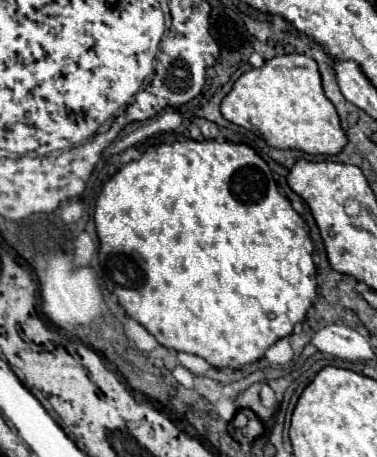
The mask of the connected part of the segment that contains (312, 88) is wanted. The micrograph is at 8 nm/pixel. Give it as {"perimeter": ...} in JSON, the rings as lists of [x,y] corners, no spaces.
{"perimeter":[[[285,54],[267,60],[261,68],[245,72],[221,102],[221,114],[245,128],[245,118],[263,134],[265,142],[279,150],[301,150],[313,156],[337,156],[347,146],[335,106],[321,88],[317,62],[301,54]]]}

